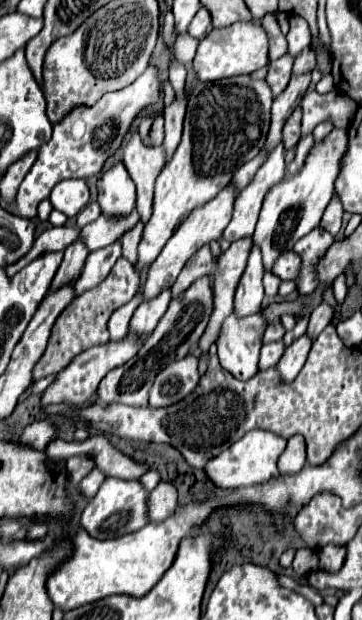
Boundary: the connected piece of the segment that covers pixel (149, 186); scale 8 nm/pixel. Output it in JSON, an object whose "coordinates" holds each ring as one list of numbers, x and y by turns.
{"coordinates":[[133,135,125,147,123,163,137,185,137,211,143,223,147,223,153,205,153,183,166,163,165,150,162,145,147,148,139,135]]}

